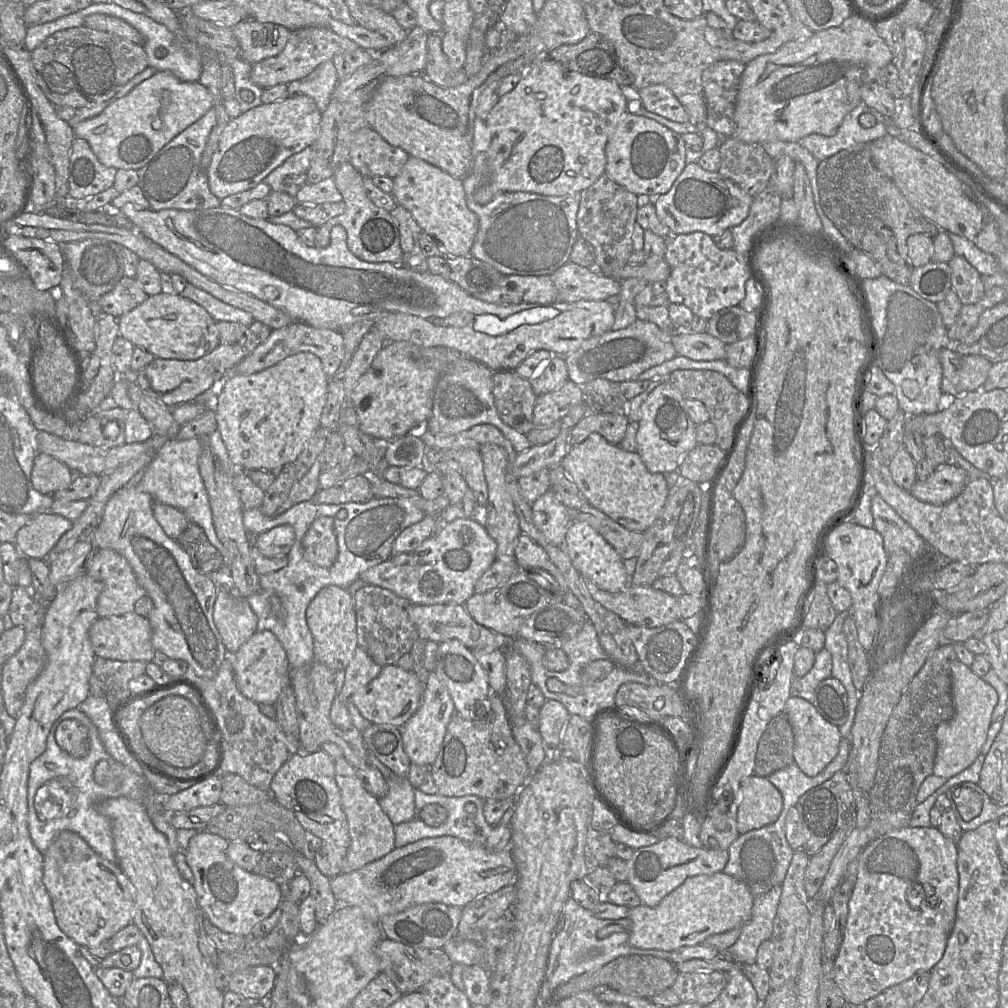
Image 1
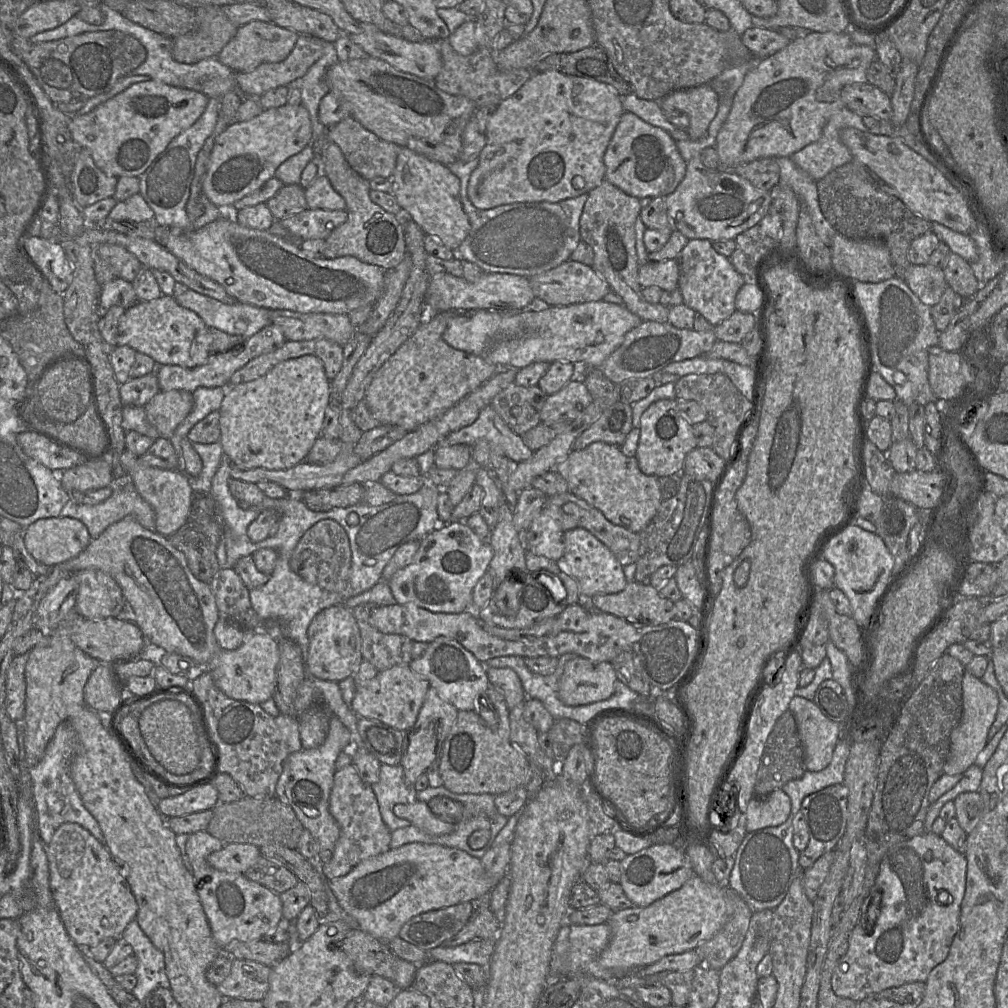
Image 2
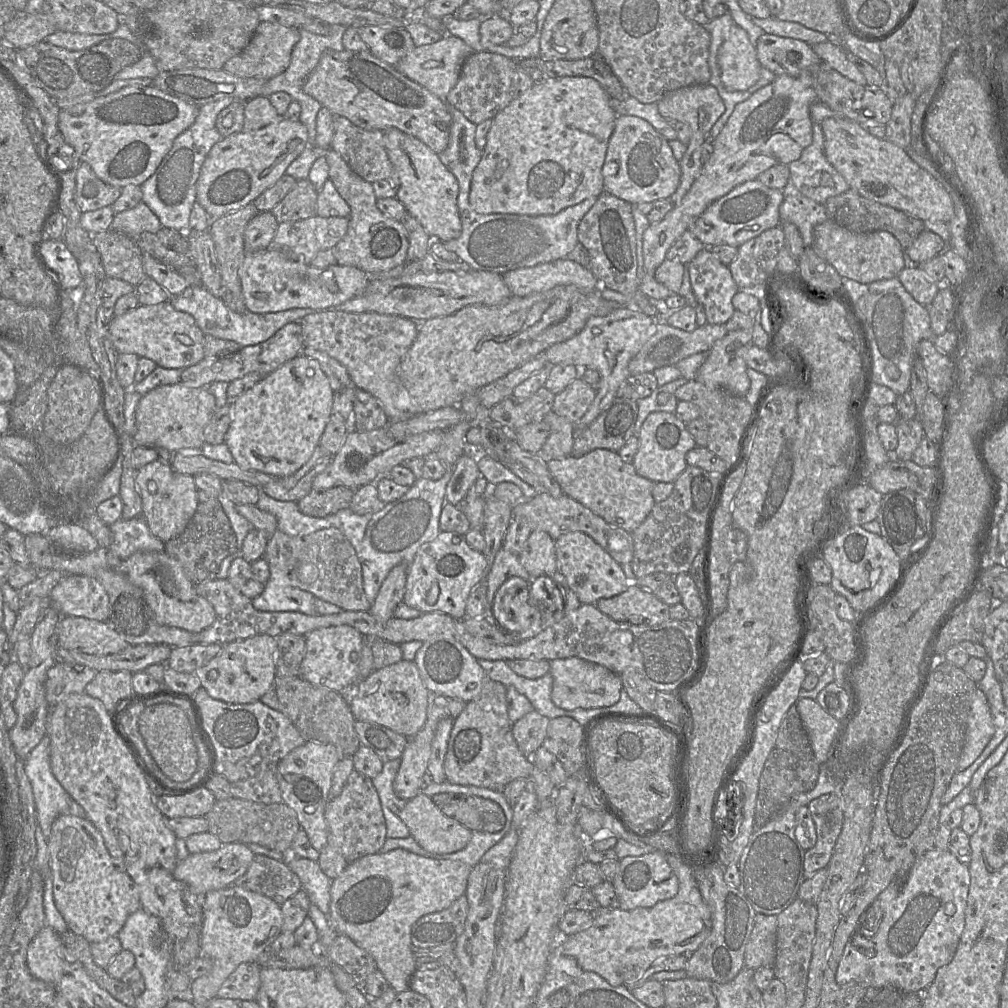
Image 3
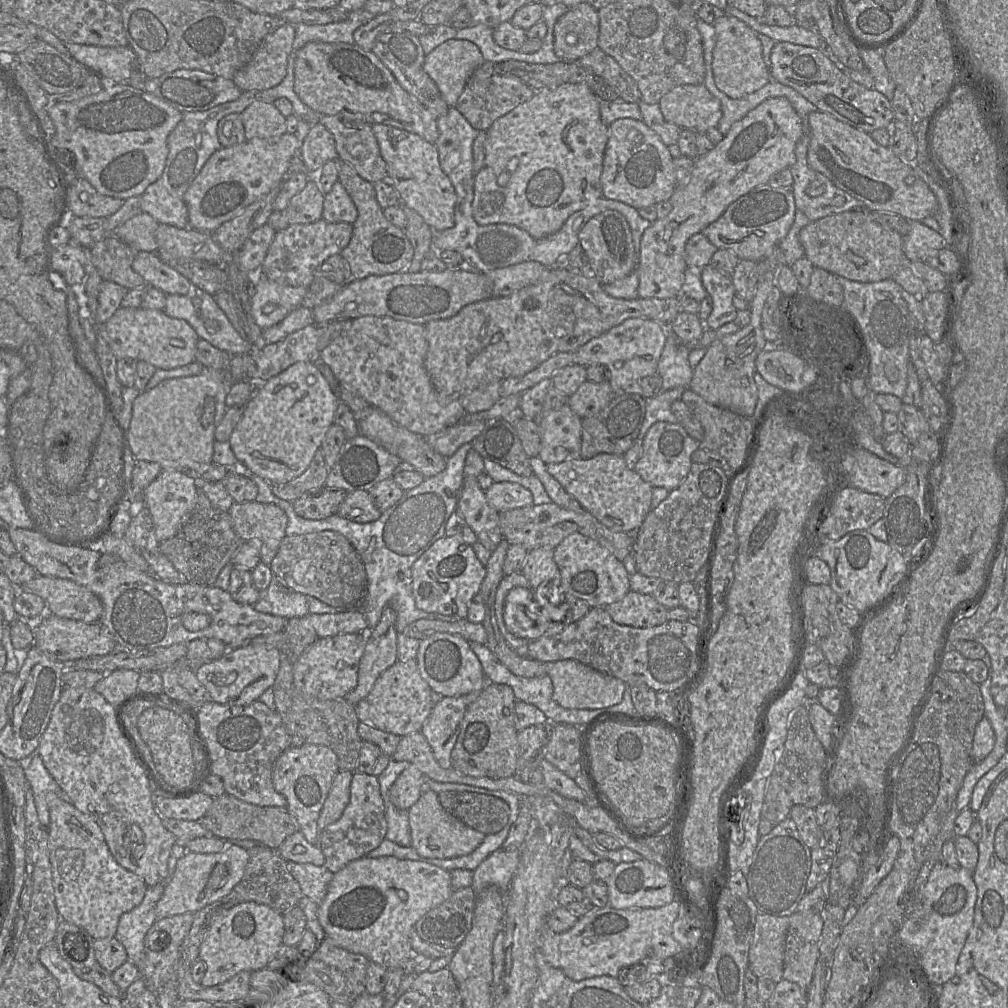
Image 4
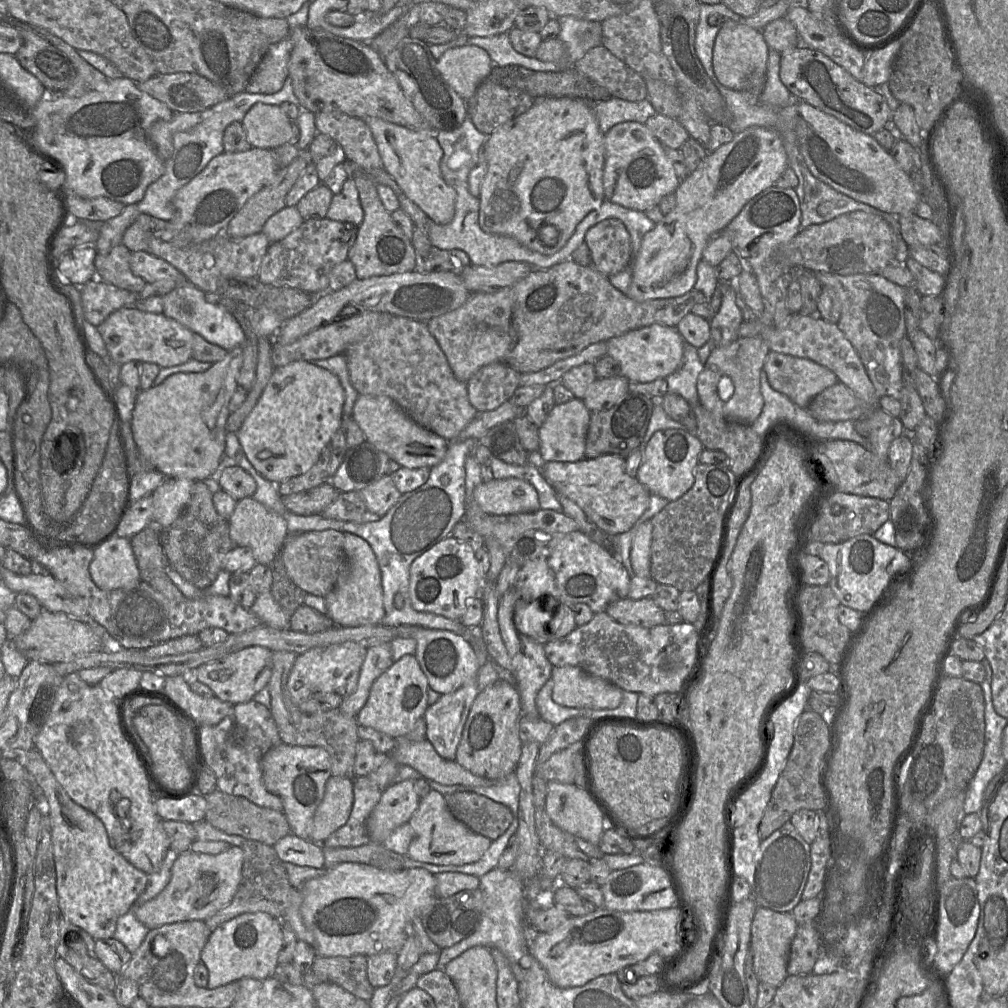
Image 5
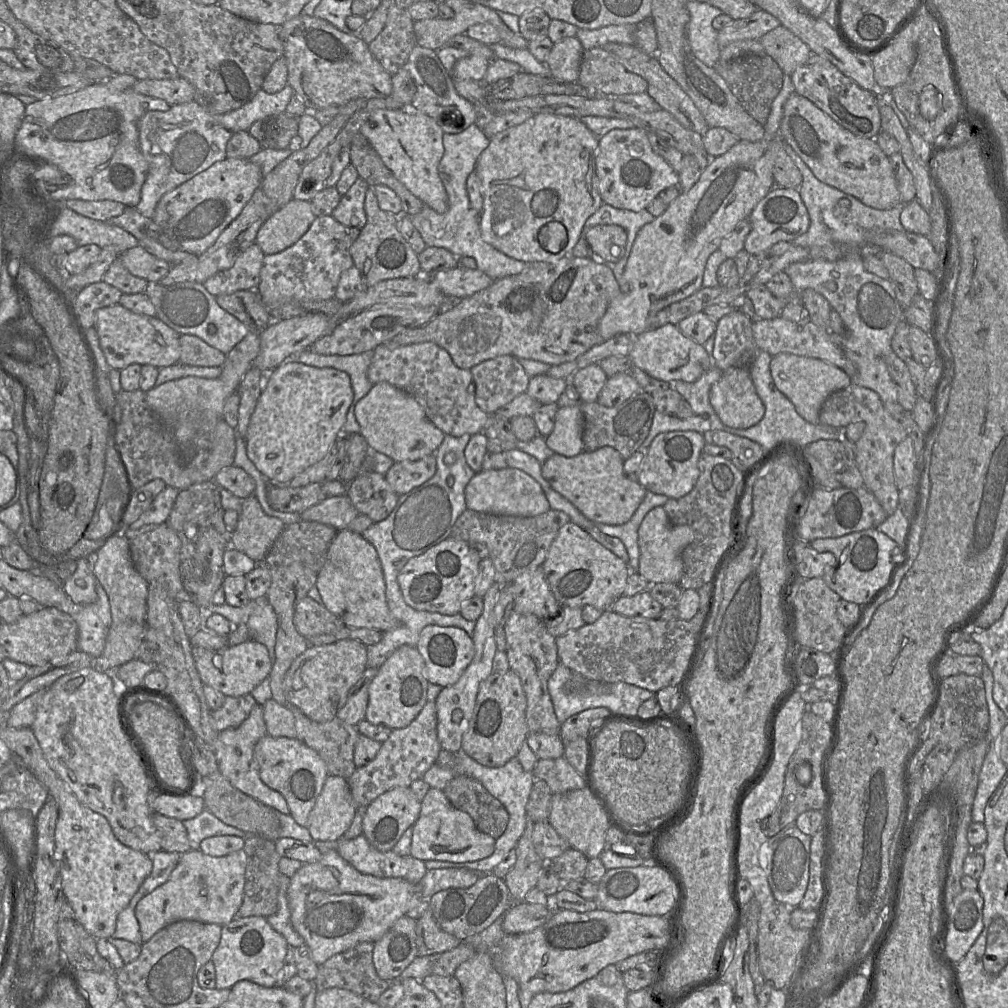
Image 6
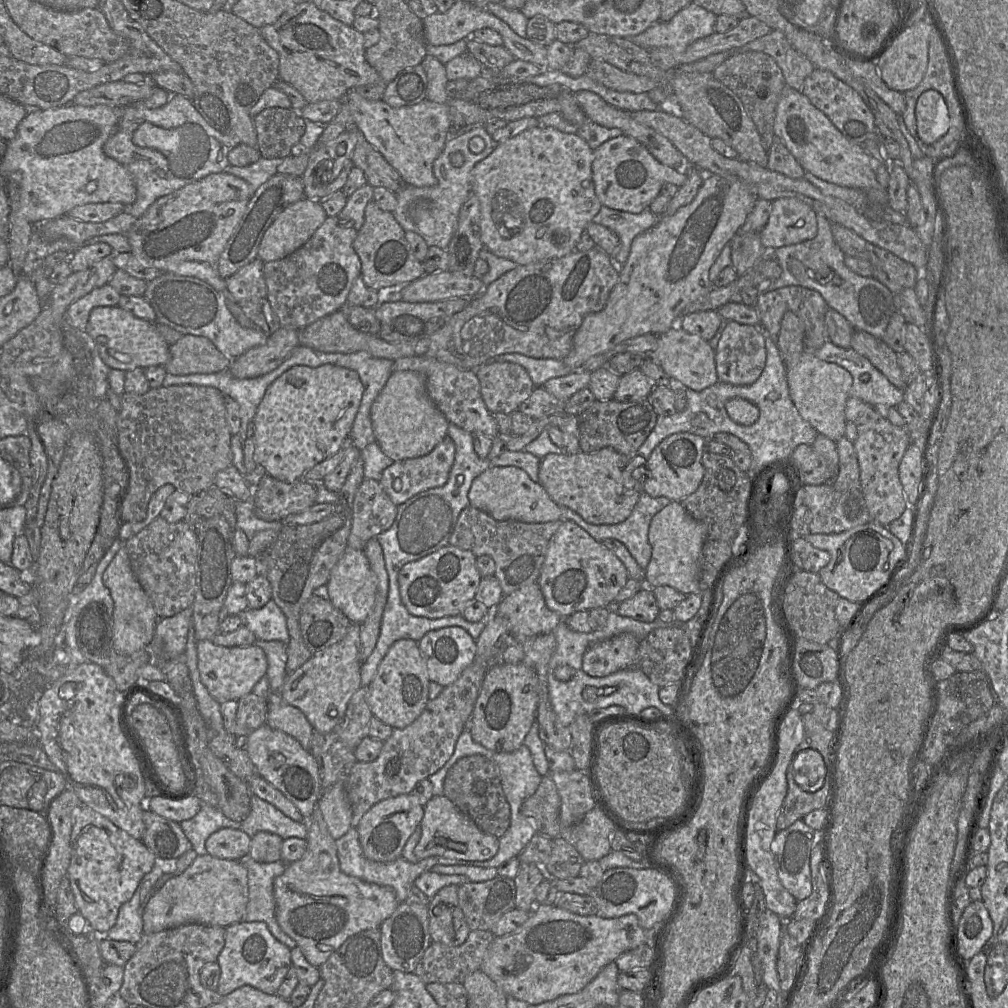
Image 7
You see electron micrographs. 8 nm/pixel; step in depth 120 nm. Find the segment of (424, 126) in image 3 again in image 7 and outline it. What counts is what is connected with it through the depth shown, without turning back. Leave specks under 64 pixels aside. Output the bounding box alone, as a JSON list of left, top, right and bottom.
[259,1,380,103]

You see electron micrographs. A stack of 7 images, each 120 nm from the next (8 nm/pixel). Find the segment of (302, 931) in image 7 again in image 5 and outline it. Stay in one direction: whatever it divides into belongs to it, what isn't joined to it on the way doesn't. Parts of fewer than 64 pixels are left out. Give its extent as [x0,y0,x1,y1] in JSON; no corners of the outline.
[300,863,438,956]

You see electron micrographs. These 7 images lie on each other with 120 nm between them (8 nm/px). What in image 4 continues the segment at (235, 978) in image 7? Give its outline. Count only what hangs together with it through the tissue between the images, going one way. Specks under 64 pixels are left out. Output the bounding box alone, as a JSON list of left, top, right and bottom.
[199,902,283,985]

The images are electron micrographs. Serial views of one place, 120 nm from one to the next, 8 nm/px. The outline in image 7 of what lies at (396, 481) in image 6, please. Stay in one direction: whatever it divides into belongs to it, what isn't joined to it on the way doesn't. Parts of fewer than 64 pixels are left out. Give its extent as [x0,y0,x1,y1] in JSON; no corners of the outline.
[379,435,455,506]

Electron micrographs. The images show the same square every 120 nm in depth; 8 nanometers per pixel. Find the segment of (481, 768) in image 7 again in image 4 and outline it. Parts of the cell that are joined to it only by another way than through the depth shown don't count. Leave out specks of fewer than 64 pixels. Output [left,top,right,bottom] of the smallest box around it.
[438,791,509,835]

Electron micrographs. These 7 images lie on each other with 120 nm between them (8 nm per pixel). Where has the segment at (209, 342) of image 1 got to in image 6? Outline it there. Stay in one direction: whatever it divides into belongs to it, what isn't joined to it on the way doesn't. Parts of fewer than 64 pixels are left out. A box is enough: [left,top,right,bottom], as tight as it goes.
[94,303,180,371]

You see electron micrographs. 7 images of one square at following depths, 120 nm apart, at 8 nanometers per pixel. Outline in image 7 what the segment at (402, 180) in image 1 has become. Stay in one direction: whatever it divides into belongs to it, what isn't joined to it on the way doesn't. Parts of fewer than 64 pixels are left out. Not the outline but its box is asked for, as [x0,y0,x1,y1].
[345,89,450,187]

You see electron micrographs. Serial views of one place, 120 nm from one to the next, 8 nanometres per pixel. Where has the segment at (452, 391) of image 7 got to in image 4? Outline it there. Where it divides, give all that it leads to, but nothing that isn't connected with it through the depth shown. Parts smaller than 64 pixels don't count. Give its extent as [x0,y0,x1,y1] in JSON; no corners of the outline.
[320,315,467,436]

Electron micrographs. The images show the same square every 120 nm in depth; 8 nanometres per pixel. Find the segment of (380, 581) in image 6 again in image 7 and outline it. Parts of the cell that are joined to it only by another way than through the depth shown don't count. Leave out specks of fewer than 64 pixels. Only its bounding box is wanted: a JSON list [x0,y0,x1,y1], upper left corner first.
[327,547,377,625]

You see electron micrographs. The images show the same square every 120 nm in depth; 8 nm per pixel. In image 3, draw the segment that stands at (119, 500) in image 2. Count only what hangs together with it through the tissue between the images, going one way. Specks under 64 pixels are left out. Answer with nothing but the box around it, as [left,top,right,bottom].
[108,517,165,560]

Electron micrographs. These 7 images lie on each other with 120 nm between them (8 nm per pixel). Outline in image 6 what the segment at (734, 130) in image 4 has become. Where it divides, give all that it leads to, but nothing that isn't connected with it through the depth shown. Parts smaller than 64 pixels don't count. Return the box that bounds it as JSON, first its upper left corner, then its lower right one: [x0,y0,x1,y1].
[598,139,774,340]

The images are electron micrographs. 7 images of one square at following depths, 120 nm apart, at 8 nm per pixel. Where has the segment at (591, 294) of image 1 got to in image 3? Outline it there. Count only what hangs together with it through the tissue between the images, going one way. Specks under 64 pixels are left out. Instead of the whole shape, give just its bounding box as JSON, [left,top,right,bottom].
[502,258,601,297]

